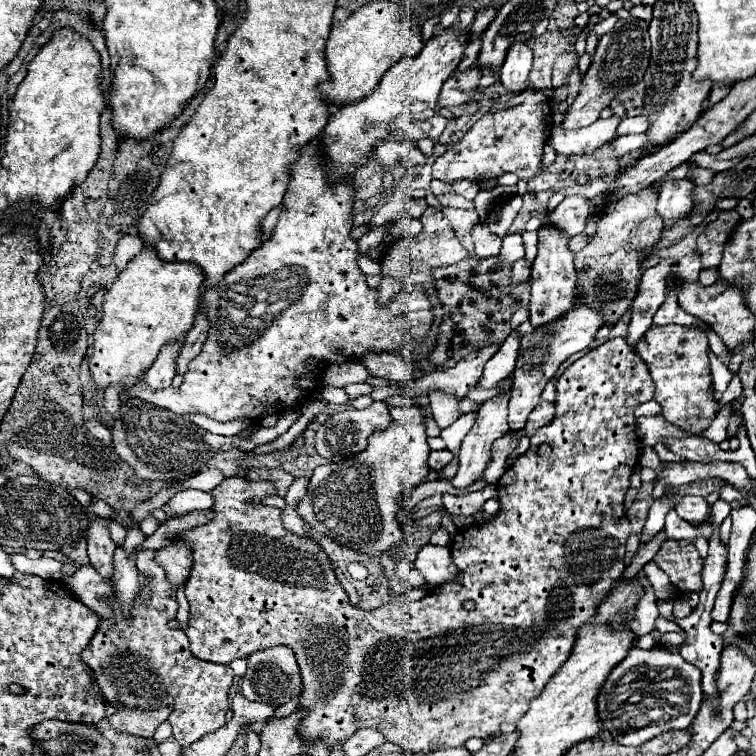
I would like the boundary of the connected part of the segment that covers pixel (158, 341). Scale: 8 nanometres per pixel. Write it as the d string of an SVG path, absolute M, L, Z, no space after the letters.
M144 247L144 249L126 265L126 269L118 275L118 279L116 279L114 285L112 285L112 289L110 289L110 291L106 293L106 297L104 297L104 315L102 315L102 321L100 321L98 327L96 327L96 333L94 333L94 353L92 353L92 357L90 357L90 373L92 373L92 379L96 381L98 389L104 391L104 389L108 389L110 385L118 385L120 391L124 393L128 387L136 385L136 383L140 381L140 377L146 373L146 369L152 365L152 361L156 361L160 349L162 349L164 345L172 343L172 341L184 339L186 333L188 333L188 329L192 329L192 321L194 321L194 317L196 317L196 313L198 313L198 297L200 297L200 293L202 293L202 271L200 271L198 265L194 265L194 263L166 263L166 261L162 261L162 259L154 253L152 247Z

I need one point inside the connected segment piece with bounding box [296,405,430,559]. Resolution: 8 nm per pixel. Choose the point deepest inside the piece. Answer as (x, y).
(354, 502)

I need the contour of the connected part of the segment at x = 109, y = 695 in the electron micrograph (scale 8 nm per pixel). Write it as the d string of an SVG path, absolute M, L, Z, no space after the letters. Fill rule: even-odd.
M142 549L136 553L136 567L140 571L140 583L144 581L144 575L152 577L150 605L142 605L140 597L136 597L132 617L126 617L112 597L110 603L116 613L116 623L112 625L108 621L100 621L90 645L82 651L82 659L94 671L96 683L108 703L114 707L128 705L140 709L170 705L172 713L168 721L172 725L172 737L180 745L192 745L206 733L212 733L224 725L230 709L226 701L234 673L228 665L206 663L194 657L188 649L186 633L166 625L178 611L176 587L166 581L164 569L154 561L152 549Z

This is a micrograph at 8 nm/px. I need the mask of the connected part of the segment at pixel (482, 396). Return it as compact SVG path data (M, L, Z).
M511 385L493 387L490 389L480 389L478 387L474 387L468 392L466 398L481 404L492 397L496 397L496 395L499 395L502 390L508 388L511 388Z

